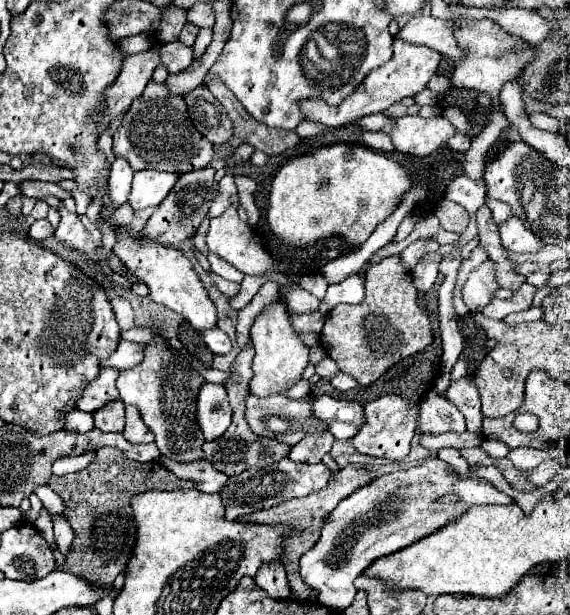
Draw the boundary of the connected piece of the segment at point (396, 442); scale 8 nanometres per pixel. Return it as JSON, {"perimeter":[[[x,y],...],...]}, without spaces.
{"perimeter":[[[386,395],[376,401],[370,401],[364,405],[366,413],[366,425],[360,429],[358,435],[350,439],[350,445],[364,455],[372,457],[386,457],[392,461],[402,461],[410,453],[410,441],[414,437],[414,427],[416,427],[416,415],[418,415],[418,405],[410,405],[406,399],[396,397],[396,395]]]}

